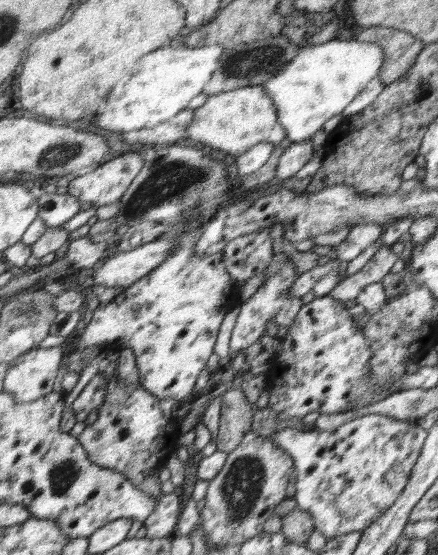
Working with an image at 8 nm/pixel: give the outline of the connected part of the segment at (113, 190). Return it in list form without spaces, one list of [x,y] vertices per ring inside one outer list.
[[[136,152],[118,156],[92,172],[66,180],[67,194],[96,208],[118,202],[129,191],[144,165],[145,161]]]

